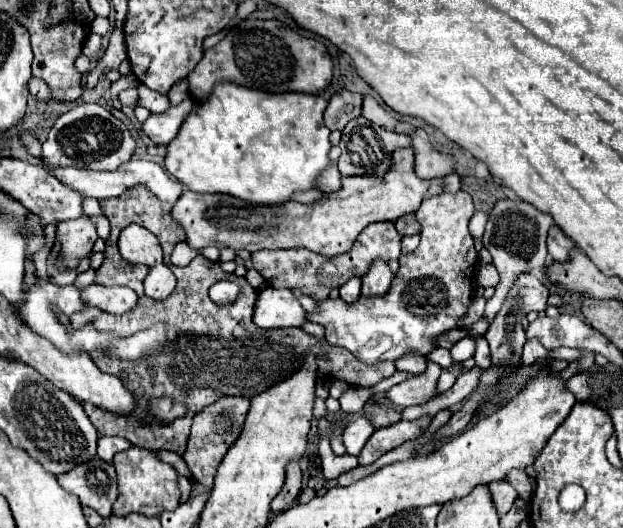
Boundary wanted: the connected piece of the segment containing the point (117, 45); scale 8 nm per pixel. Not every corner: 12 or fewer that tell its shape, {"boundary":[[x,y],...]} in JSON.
{"boundary":[[114,28],[104,56],[88,72],[88,88],[127,58],[122,30]]}

